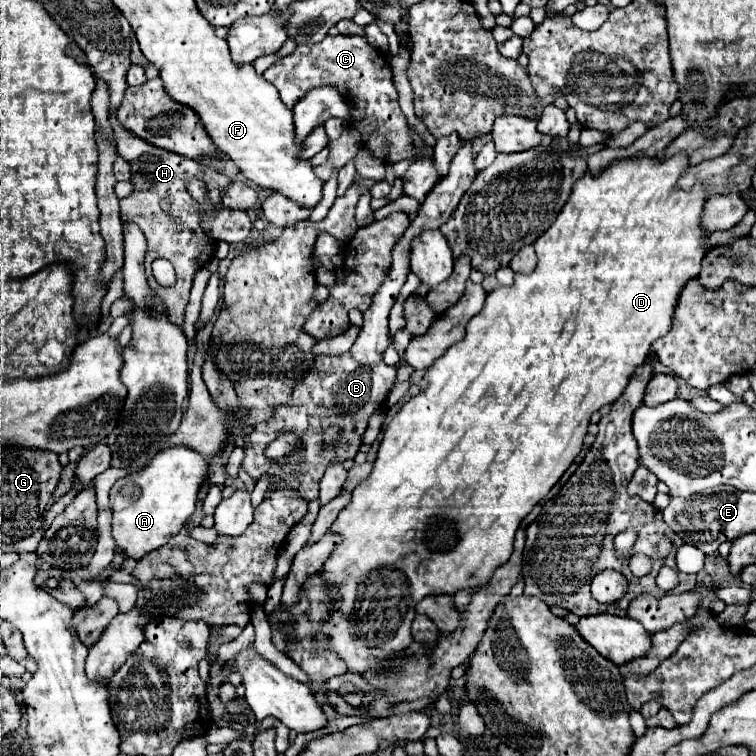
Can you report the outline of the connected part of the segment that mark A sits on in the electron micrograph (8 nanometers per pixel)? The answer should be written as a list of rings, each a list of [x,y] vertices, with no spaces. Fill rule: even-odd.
[[[172,447],[156,453],[150,465],[142,471],[118,479],[110,489],[110,509],[114,515],[112,537],[116,549],[124,551],[124,555],[134,561],[140,561],[146,553],[166,545],[194,513],[198,489],[208,477],[208,471],[210,463],[204,455],[188,447]]]

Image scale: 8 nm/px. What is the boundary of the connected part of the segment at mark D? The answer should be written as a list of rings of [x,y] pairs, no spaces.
[[[684,153],[674,155],[666,161],[662,161],[660,157],[636,157],[612,163],[598,177],[586,173],[582,179],[578,179],[568,203],[564,205],[552,227],[534,243],[538,255],[536,269],[530,275],[516,275],[512,287],[502,285],[496,291],[488,293],[484,309],[470,319],[466,337],[460,343],[452,345],[430,369],[426,369],[426,391],[422,391],[418,397],[412,397],[388,423],[370,477],[356,485],[356,489],[352,491],[352,501],[348,503],[348,507],[344,507],[344,511],[340,511],[336,523],[330,527],[330,531],[338,533],[342,541],[334,547],[332,555],[320,571],[326,583],[338,589],[332,615],[328,617],[328,623],[324,623],[324,635],[330,637],[332,651],[340,655],[350,673],[364,675],[368,667],[376,667],[376,663],[380,663],[380,655],[400,655],[400,651],[406,651],[412,645],[410,625],[416,617],[416,605],[424,597],[442,593],[456,595],[456,591],[462,589],[476,591],[476,587],[492,579],[492,571],[496,571],[496,567],[500,567],[500,563],[506,563],[512,555],[512,543],[520,521],[532,511],[536,503],[540,503],[550,493],[550,489],[558,483],[558,479],[582,451],[590,415],[604,405],[612,405],[622,395],[630,377],[640,365],[644,365],[650,353],[650,345],[670,331],[672,311],[676,307],[678,295],[682,287],[700,273],[700,261],[704,257],[704,249],[700,245],[702,237],[706,235],[700,229],[700,215],[706,199],[704,187],[696,185],[688,193],[674,189],[674,183],[686,167],[688,157]]]

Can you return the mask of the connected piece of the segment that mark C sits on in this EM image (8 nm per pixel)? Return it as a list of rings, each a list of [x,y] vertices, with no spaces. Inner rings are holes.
[[[326,35],[326,39],[318,45],[300,45],[292,55],[266,69],[264,79],[276,85],[282,103],[290,109],[304,99],[304,93],[308,93],[312,87],[332,83],[344,101],[354,101],[350,111],[352,127],[362,133],[362,145],[368,147],[374,157],[386,163],[396,163],[402,159],[412,161],[416,157],[416,149],[408,135],[406,117],[398,105],[398,91],[392,81],[390,65],[384,53],[376,51],[370,43],[366,43],[364,37]]]

